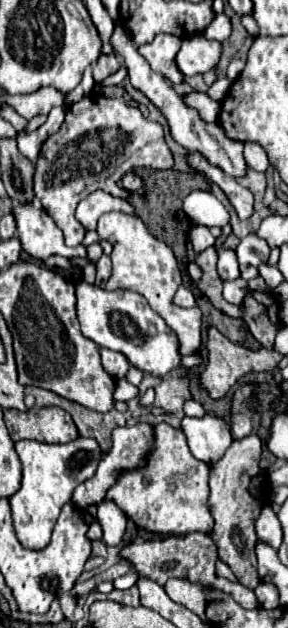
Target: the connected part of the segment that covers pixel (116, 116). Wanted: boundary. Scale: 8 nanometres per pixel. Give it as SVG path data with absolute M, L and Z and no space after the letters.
M90 92L68 106L60 132L44 142L36 160L34 194L64 232L64 244L80 246L86 234L84 226L74 218L80 200L94 190L126 198L126 190L120 188L120 178L126 172L138 166L164 170L172 168L172 164L174 160L160 124L146 120L138 108L126 106L122 98L104 98L98 92Z

